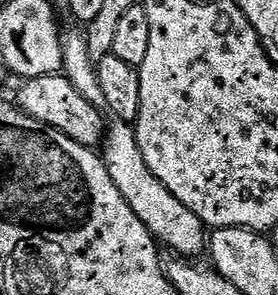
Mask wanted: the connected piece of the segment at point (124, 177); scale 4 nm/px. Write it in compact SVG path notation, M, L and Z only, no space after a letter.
M113 122L107 128L102 144L102 158L114 185L118 185L118 193L126 197L130 209L134 209L138 221L146 225L157 244L165 248L173 247L180 257L200 257L196 255L205 254L209 237L206 224L190 209L186 209L186 205L182 205L182 201L178 201L178 197L174 197L174 193L170 193L170 189L166 189L166 185L154 177L154 173L150 173L150 165L146 165L146 157L142 157L142 149L138 149L135 126Z

